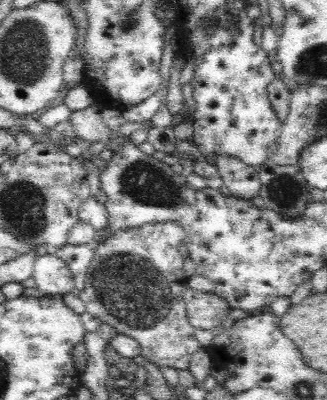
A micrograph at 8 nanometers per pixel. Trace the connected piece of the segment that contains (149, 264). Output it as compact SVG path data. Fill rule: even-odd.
M166 221L166 224L145 224L137 229L117 232L94 251L85 286L78 295L84 302L86 312L102 324L116 329L118 334L134 339L140 345L144 361L158 368L187 369L192 355L204 349L194 336L195 329L187 320L181 296L183 287L189 281L183 272L184 259L178 253L179 244L185 242L185 237L182 225L172 221Z

